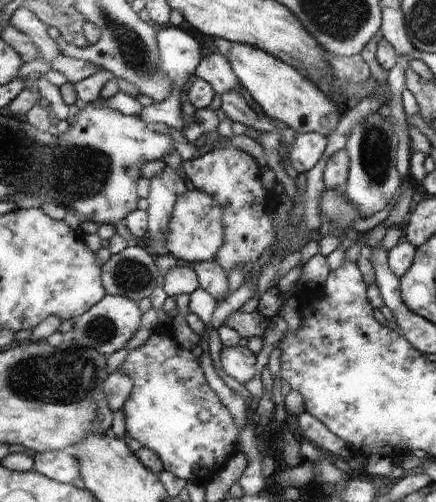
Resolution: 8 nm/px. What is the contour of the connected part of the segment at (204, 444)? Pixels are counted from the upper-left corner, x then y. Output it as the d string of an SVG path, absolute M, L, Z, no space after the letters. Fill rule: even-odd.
M167 320L158 324L143 345L129 351L116 371L126 374L133 381L132 391L123 407L128 435L136 439L142 447L154 451L162 461L164 470L174 473L184 481L203 481L207 485L232 455L238 441L239 427L231 411L228 411L207 379L204 379L203 367L198 367L196 358L188 348L176 343L172 322Z

